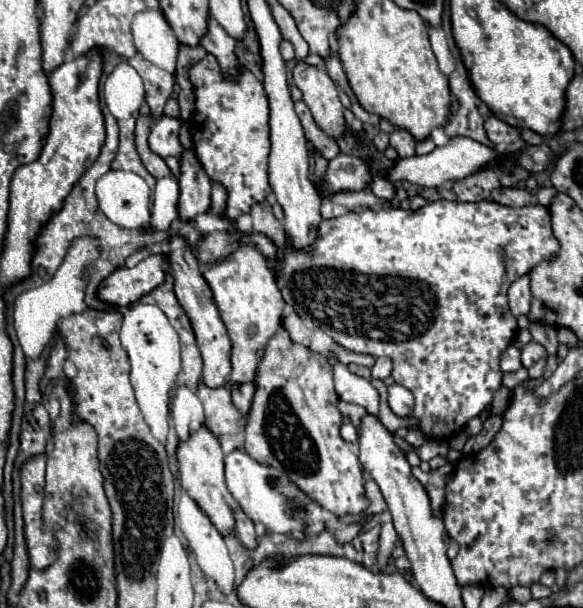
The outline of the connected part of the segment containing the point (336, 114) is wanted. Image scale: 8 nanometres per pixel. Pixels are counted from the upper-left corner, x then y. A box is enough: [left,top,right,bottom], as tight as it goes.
[293,62,347,140]

